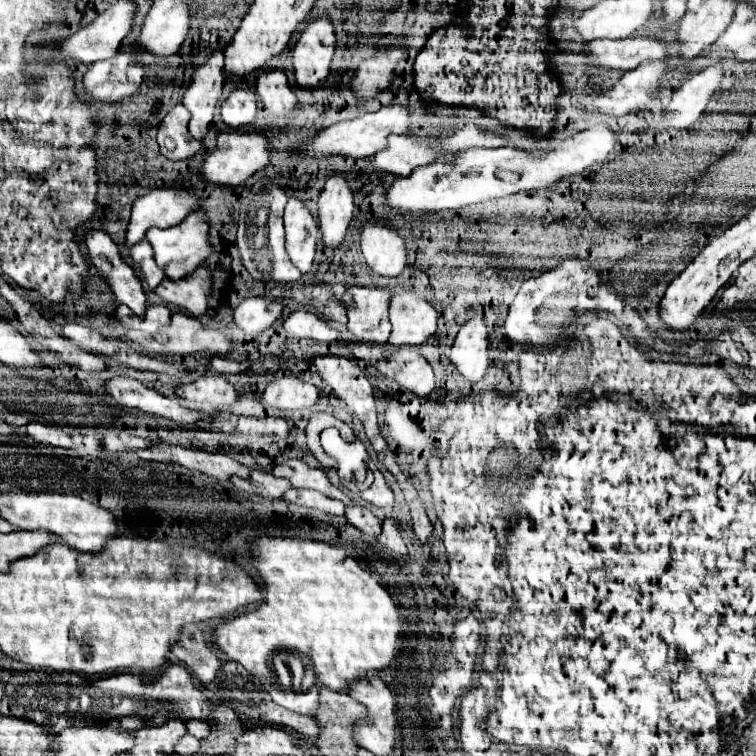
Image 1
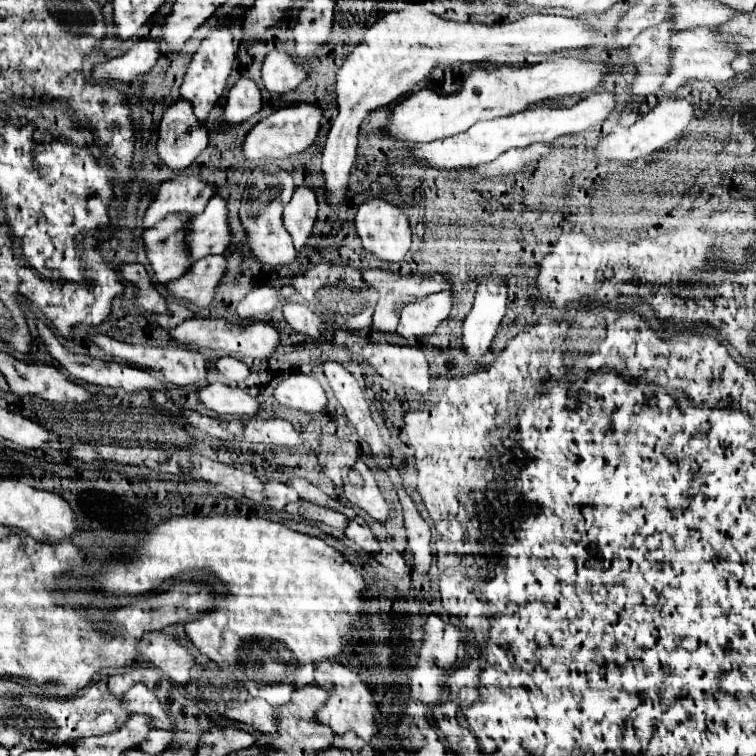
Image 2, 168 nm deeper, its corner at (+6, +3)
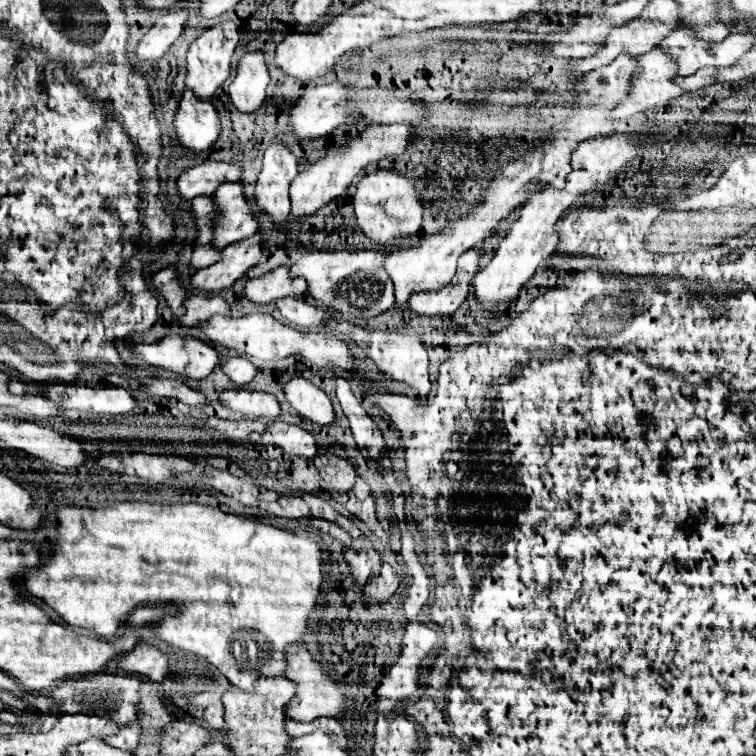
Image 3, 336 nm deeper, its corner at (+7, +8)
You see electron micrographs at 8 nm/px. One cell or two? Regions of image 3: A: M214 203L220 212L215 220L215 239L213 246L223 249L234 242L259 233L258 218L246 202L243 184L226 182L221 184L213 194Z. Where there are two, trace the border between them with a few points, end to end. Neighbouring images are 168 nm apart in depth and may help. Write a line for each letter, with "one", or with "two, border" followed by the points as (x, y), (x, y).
A: one

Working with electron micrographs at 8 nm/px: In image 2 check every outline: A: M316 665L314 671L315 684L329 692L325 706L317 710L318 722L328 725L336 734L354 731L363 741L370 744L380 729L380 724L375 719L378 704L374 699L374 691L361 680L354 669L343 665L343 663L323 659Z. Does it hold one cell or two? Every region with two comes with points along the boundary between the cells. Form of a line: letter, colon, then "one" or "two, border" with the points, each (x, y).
A: one

